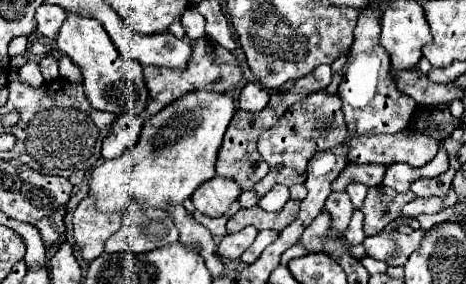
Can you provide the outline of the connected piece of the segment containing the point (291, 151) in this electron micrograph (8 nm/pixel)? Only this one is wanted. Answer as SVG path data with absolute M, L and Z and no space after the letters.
M317 91L307 95L303 103L295 103L295 107L291 107L291 111L287 111L287 115L283 115L283 119L275 123L275 127L271 127L261 135L259 153L269 163L271 171L263 177L263 181L255 185L253 191L259 197L263 197L277 183L287 187L295 183L303 183L307 177L307 161L311 159L311 155L317 151L335 147L335 143L343 141L345 137L347 137L347 131L343 123L339 97L329 95L327 91Z

